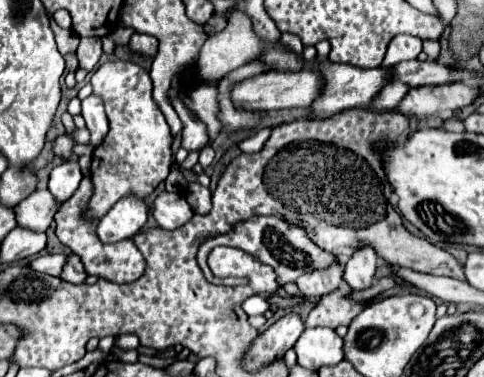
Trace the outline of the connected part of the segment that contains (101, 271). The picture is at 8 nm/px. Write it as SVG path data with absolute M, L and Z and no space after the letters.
M84 177L80 187L76 189L76 193L68 201L62 203L58 215L54 217L56 235L66 247L80 249L80 259L84 263L86 275L96 275L100 279L110 279L112 283L132 283L132 281L142 277L146 261L144 261L142 253L138 251L138 247L132 243L132 239L124 239L124 241L118 241L118 243L102 243L98 239L98 235L96 235L98 219L86 217L92 191L94 191L94 187L92 187L90 177Z

